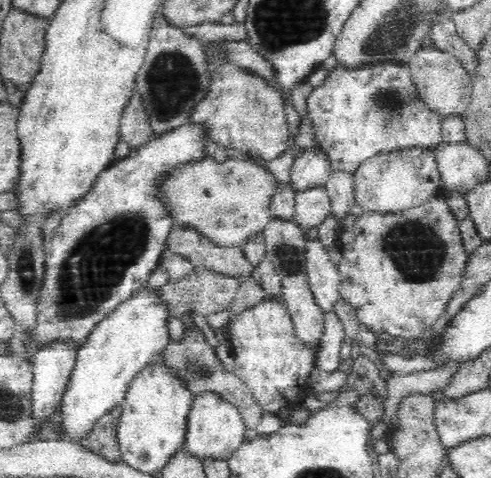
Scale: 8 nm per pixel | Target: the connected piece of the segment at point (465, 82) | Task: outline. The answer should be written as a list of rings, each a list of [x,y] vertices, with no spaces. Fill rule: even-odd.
[[[421,47],[408,60],[412,83],[422,102],[440,118],[462,115],[469,105],[473,80],[467,70],[461,68],[459,60],[448,52],[437,48]]]

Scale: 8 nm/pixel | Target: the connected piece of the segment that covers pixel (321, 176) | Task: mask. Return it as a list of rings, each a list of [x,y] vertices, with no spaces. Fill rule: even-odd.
[[[316,144],[303,148],[302,154],[295,158],[291,166],[293,188],[299,191],[310,185],[324,185],[332,174],[332,161],[322,145]]]

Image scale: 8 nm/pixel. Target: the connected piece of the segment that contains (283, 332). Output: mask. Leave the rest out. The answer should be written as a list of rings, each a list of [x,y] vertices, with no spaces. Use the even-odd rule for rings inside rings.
[[[266,296],[259,303],[236,311],[226,325],[228,346],[234,356],[233,374],[252,393],[265,412],[278,412],[281,406],[293,404],[307,388],[306,382],[314,364],[310,352],[293,335],[292,321],[283,302]]]

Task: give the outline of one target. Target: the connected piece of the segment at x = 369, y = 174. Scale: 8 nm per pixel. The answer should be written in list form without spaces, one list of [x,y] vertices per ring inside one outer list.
[[[441,136],[440,142],[433,145],[413,144],[399,149],[384,149],[363,160],[355,170],[355,201],[366,209],[400,211],[412,205],[419,205],[428,200],[432,193],[442,191],[443,180],[436,160],[436,150],[440,143],[444,143]]]

